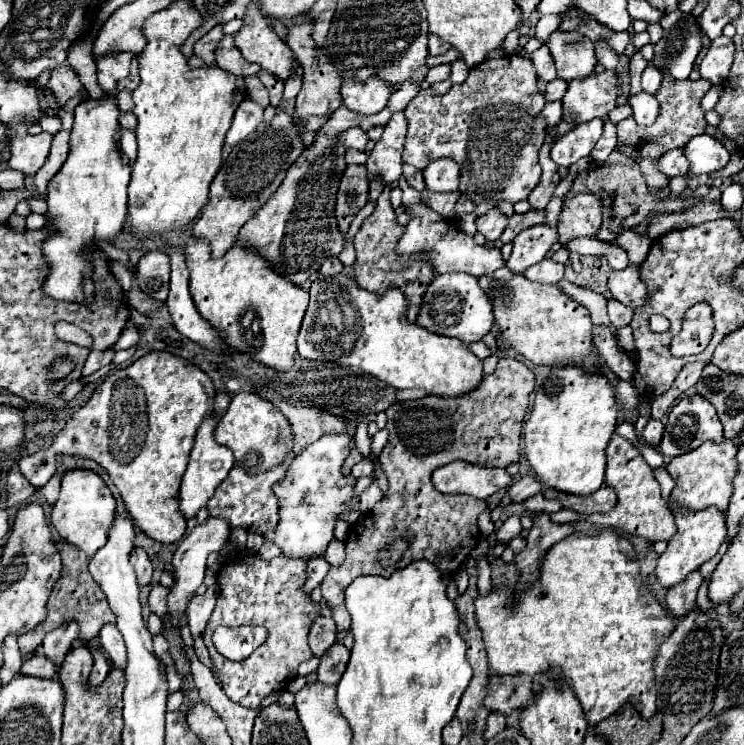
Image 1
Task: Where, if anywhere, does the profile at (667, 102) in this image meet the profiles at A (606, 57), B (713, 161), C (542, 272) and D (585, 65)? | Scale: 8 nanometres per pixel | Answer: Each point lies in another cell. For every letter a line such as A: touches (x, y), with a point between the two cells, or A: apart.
A: apart
B: touches (692, 138)
C: apart
D: apart

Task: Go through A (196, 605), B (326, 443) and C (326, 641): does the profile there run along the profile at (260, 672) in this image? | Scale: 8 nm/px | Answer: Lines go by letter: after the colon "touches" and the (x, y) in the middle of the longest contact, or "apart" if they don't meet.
A: touches (213, 608)
B: touches (294, 557)
C: touches (308, 636)

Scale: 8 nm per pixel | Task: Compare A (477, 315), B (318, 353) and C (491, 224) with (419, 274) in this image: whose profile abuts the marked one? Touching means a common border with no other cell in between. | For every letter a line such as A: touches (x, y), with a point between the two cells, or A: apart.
A: touches (422, 298)
B: touches (384, 292)
C: apart

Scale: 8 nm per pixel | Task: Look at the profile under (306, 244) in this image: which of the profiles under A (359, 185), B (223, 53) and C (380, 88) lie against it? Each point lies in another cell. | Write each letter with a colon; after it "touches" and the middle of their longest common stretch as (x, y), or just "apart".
A: touches (335, 202)
B: apart
C: touches (363, 114)

